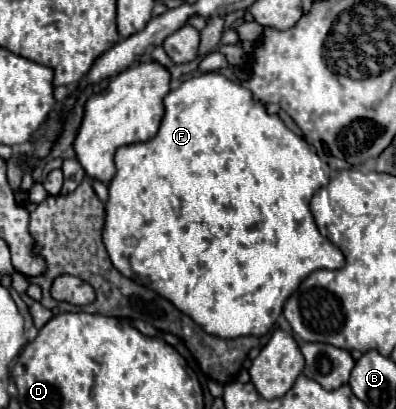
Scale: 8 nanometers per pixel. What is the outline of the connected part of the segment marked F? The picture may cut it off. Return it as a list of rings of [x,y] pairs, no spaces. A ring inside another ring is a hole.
[[[204,73],[184,81],[178,89],[166,95],[164,107],[166,113],[156,137],[144,143],[124,145],[116,151],[116,175],[108,183],[110,197],[106,203],[106,223],[102,229],[102,241],[106,245],[110,261],[128,279],[146,281],[176,309],[192,317],[206,333],[222,339],[234,339],[244,335],[262,337],[272,329],[272,325],[282,313],[284,301],[296,291],[296,287],[306,275],[310,275],[316,269],[340,269],[344,265],[342,251],[338,251],[334,243],[326,241],[320,235],[314,217],[308,209],[308,201],[312,199],[314,191],[330,181],[330,167],[310,149],[310,145],[300,135],[290,131],[278,115],[266,113],[266,107],[254,99],[250,89],[226,79],[222,73]]]

